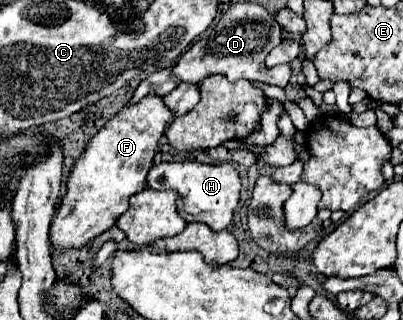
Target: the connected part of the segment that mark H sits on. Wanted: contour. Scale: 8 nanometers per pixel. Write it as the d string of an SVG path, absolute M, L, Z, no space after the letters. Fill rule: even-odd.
M161 162L149 170L147 186L155 190L175 190L179 194L177 212L185 222L205 222L211 230L225 230L233 222L233 214L241 198L241 178L231 164L201 162Z

